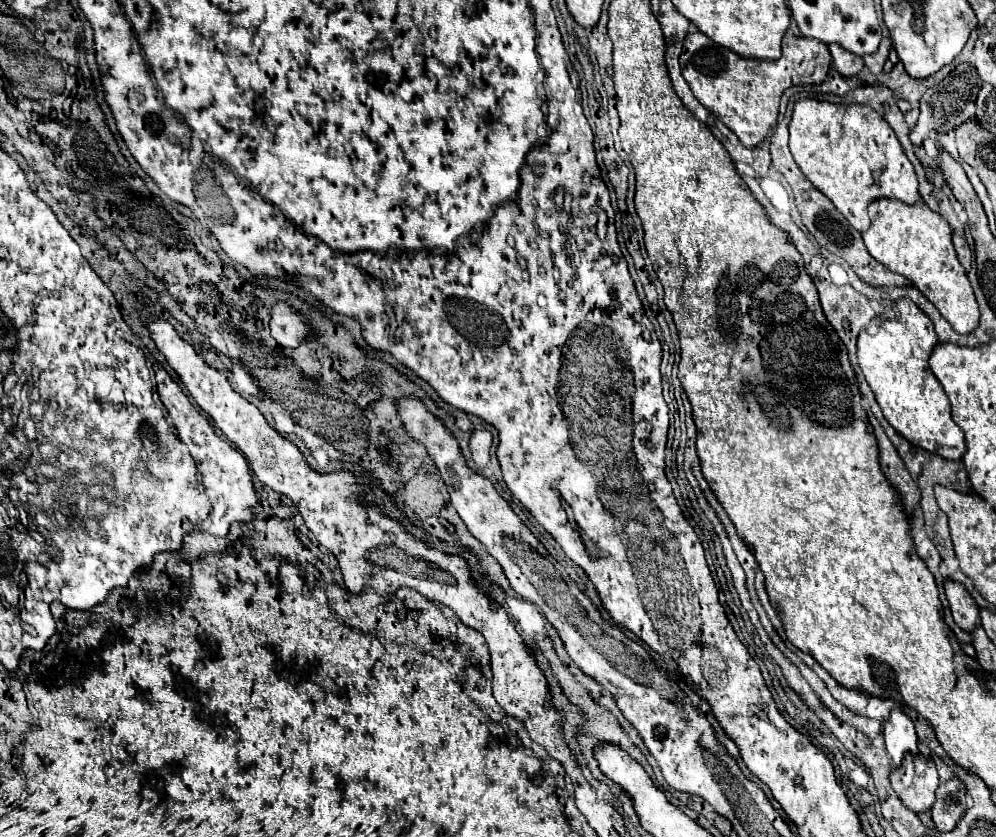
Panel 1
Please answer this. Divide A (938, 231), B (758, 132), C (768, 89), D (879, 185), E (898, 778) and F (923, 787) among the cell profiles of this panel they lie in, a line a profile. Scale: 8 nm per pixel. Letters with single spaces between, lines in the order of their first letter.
A
B C
D
E F

